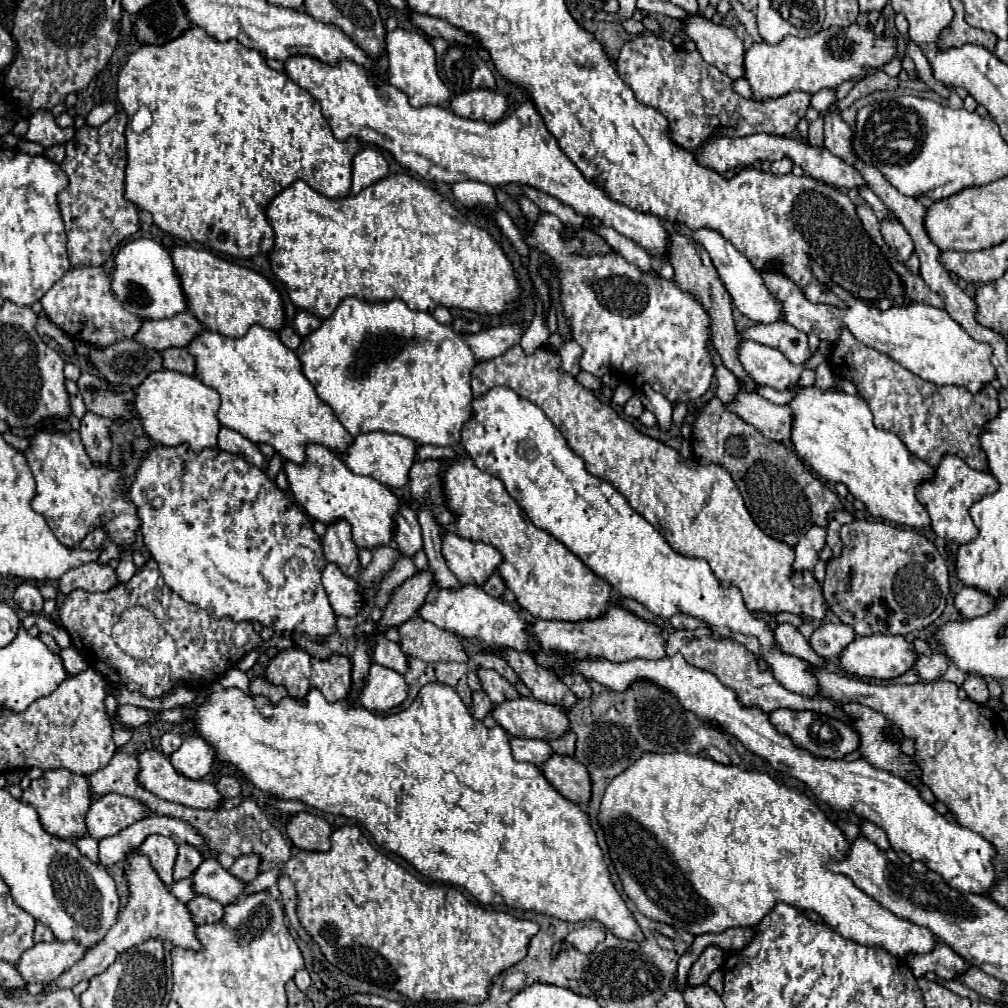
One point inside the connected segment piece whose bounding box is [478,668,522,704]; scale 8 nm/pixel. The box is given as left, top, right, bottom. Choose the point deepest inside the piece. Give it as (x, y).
(497, 687)

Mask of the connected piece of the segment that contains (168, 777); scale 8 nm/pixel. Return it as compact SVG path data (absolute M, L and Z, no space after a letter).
M146 750L144 754L140 754L140 764L142 764L142 770L138 774L140 784L146 790L150 790L152 794L156 794L156 796L160 796L160 798L164 798L168 802L184 804L184 806L190 806L190 808L210 808L210 810L218 810L222 806L222 802L224 802L224 796L216 790L214 784L182 776L180 772L174 770L170 760L158 750Z

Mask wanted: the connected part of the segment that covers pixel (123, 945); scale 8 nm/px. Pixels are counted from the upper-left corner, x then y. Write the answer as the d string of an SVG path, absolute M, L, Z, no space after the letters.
M132 850L132 852L126 856L126 862L124 862L124 876L126 876L126 882L128 882L130 896L128 896L128 902L126 902L124 910L118 914L116 924L108 930L108 934L104 936L102 942L98 942L94 948L90 948L90 952L88 952L78 964L74 964L74 968L70 968L70 972L64 972L64 974L62 974L58 980L54 980L54 984L48 986L46 990L50 990L50 988L74 988L80 980L90 980L90 978L102 974L102 972L116 960L118 954L122 954L122 952L126 952L126 950L130 950L130 948L134 948L134 946L138 946L138 944L142 944L142 942L146 942L146 940L150 940L150 938L162 938L162 940L174 944L174 946L178 946L178 948L186 948L186 950L194 950L194 952L204 950L204 946L200 944L198 934L196 934L198 924L192 920L192 914L190 914L188 906L186 906L184 902L180 902L180 900L170 892L170 888L166 888L166 884L162 884L162 880L158 880L158 874L154 872L154 868L152 868L148 856L144 856L140 850Z

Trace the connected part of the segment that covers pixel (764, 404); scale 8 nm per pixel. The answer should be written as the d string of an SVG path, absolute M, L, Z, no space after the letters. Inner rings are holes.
M738 392L736 400L726 408L730 412L736 412L742 420L750 422L770 440L782 442L788 440L792 434L792 410L788 406L776 406L760 394Z

